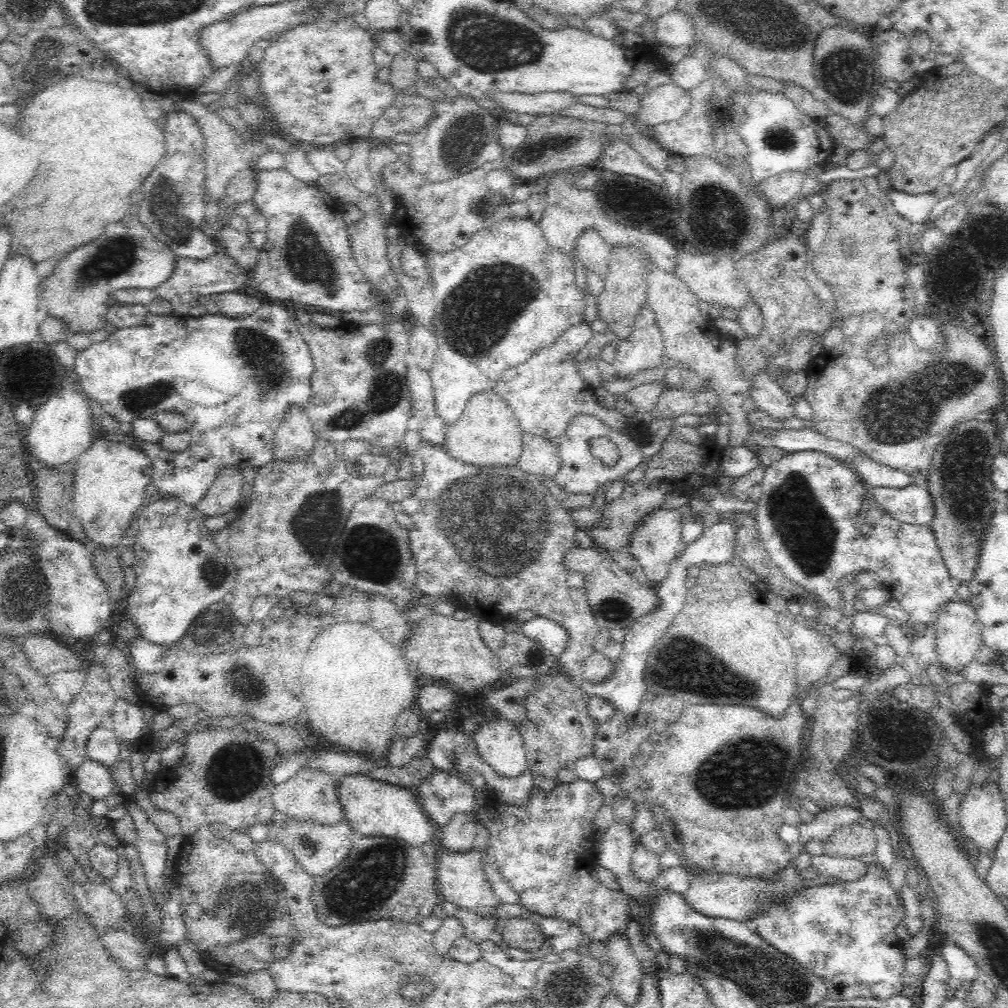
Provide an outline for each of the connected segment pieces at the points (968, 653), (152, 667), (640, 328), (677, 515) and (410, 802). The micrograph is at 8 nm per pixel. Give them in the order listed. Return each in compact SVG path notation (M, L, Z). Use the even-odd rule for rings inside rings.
M949 600L946 604L938 608L936 620L932 622L935 630L935 654L937 664L942 664L953 673L961 673L978 652L978 647L983 643L982 623L977 619L976 609L968 602Z
M138 634L130 640L130 664L135 671L154 674L162 668L163 646L154 644Z
M650 307L636 317L631 336L617 344L613 367L618 379L632 378L644 370L668 363L663 353L662 335Z
M664 504L650 514L644 514L630 533L626 549L638 561L645 573L645 582L652 586L661 583L669 573L670 563L676 558L676 552L684 544L682 530L687 516L687 508L666 508Z
M359 774L344 777L340 782L338 793L347 818L346 822L351 825L357 836L402 839L415 848L439 842L440 829L429 821L410 789Z

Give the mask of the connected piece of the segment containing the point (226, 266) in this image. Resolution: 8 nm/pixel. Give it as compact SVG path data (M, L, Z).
M219 249L217 254L202 261L179 258L178 266L176 266L174 273L166 282L163 282L154 290L158 299L170 302L173 310L170 314L177 315L178 317L186 316L190 311L192 302L198 298L237 292L244 289L248 281L247 274L238 269L238 266L235 266L234 260L226 255L222 249Z

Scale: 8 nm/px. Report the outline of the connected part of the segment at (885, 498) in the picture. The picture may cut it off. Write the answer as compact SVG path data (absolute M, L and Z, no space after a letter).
M916 484L901 489L868 488L875 506L881 507L896 520L910 525L931 525L935 506L925 487Z

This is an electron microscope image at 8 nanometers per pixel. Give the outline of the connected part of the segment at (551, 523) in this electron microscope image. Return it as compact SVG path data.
M420 434L420 444L416 454L423 458L424 472L426 482L426 489L423 493L424 500L421 504L419 511L413 514L413 524L409 527L409 547L415 561L417 562L418 574L415 584L415 590L419 594L453 594L457 598L457 602L460 606L465 604L471 604L472 606L480 606L481 602L486 602L486 606L490 602L498 602L496 604L496 612L500 616L508 616L508 614L516 614L520 610L532 610L536 612L538 617L545 616L551 618L556 622L559 622L569 634L569 643L564 649L564 652L558 657L558 667L561 671L566 672L570 678L574 679L574 687L580 688L580 684L583 682L582 670L583 662L596 650L594 644L596 644L596 638L600 636L602 628L592 614L590 605L586 600L584 589L578 587L570 587L566 583L566 575L569 573L568 569L564 567L564 550L576 546L574 543L574 533L577 528L574 527L574 522L570 517L570 512L557 501L549 493L549 490L544 486L544 483L536 475L529 475L522 472L515 465L509 467L494 467L494 466L474 466L467 462L462 462L453 456L450 456L443 446L434 445L428 442Z

